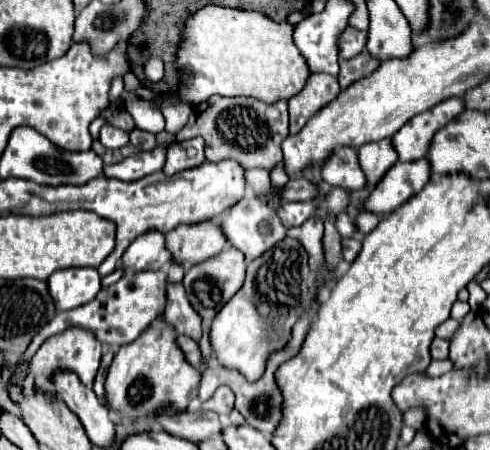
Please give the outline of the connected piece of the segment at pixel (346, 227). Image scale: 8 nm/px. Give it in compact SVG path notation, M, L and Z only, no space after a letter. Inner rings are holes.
M335 214L335 226L337 226L337 232L341 236L353 236L355 234L353 220L347 214Z

